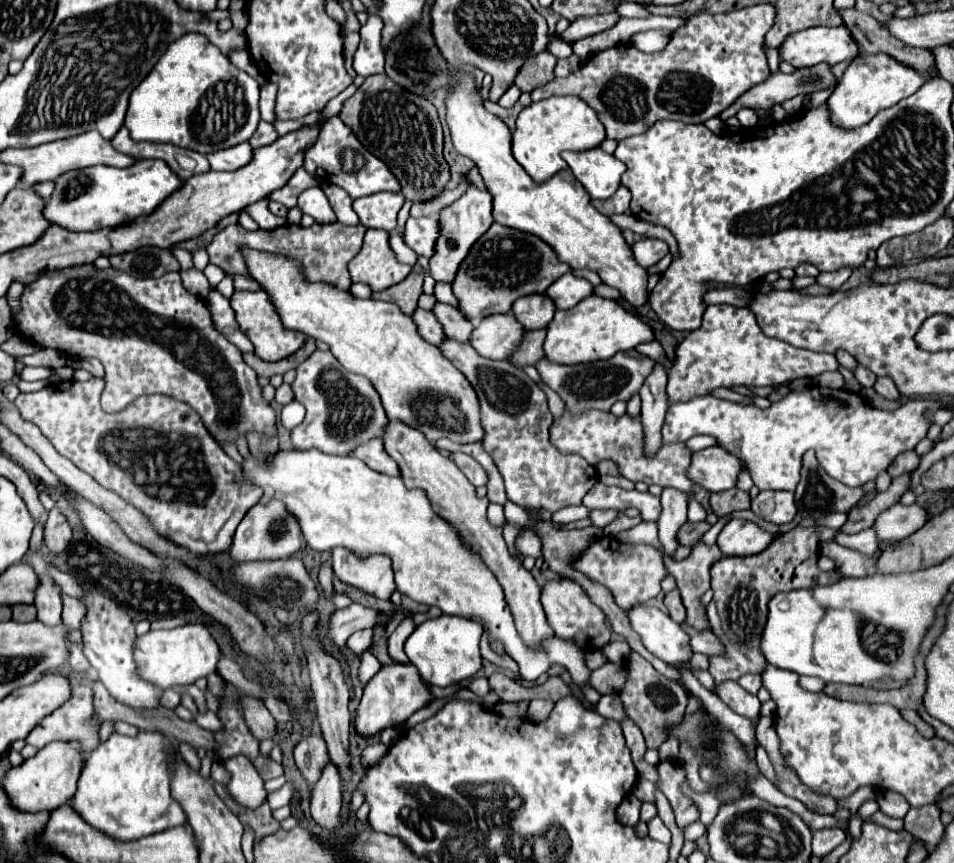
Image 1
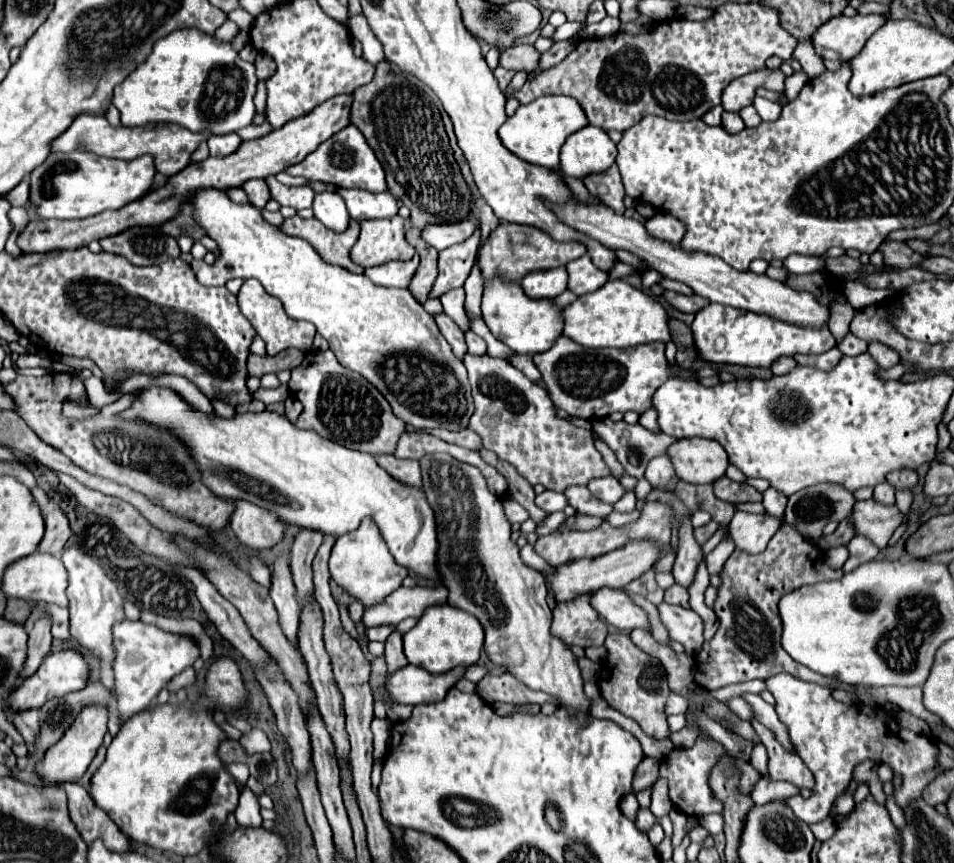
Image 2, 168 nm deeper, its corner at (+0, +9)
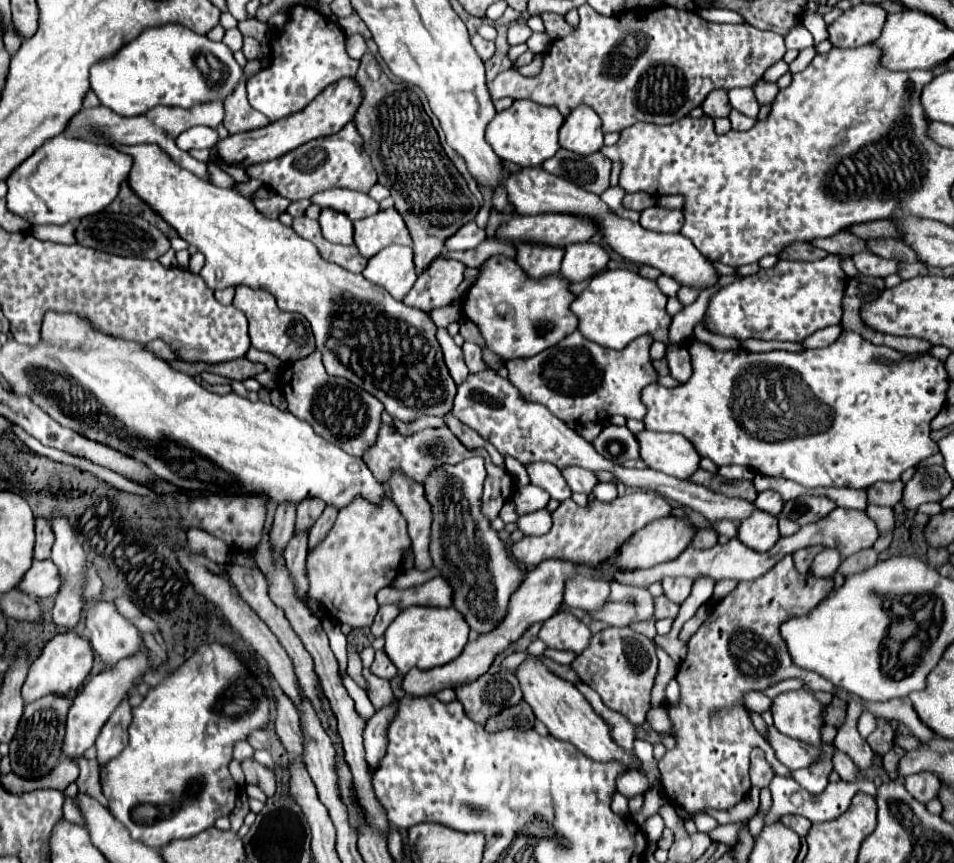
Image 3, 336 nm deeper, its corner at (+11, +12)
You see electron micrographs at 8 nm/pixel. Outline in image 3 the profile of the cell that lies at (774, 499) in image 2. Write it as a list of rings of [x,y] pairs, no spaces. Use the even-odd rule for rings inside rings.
[[[774,490],[760,492],[754,504],[756,504],[758,510],[764,510],[764,512],[768,512],[768,514],[772,514],[772,516],[778,516],[778,514],[782,512],[782,506],[784,506],[780,494],[774,492]]]

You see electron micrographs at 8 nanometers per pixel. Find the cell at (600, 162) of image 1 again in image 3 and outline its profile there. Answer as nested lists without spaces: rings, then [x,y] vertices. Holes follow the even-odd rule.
[[[586,104],[576,106],[560,128],[560,146],[576,154],[598,152],[602,148],[602,138],[602,122]]]

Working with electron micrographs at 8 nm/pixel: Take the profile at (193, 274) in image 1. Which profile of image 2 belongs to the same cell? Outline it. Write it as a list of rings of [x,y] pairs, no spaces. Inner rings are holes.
[[[205,189],[197,191],[191,203],[197,211],[201,227],[211,235],[221,251],[221,259],[213,265],[207,265],[203,259],[193,259],[191,269],[201,285],[219,287],[229,279],[257,279],[265,291],[277,297],[283,303],[285,313],[291,319],[311,321],[317,331],[329,341],[331,351],[337,355],[339,363],[351,371],[361,373],[369,383],[373,383],[381,395],[389,401],[393,413],[401,417],[407,425],[417,429],[449,429],[461,431],[467,429],[469,417],[473,415],[471,385],[467,379],[467,369],[461,359],[453,357],[449,343],[439,333],[433,317],[413,299],[407,289],[381,287],[373,285],[365,275],[355,275],[343,267],[325,263],[319,253],[299,237],[281,233],[277,227],[269,225],[257,207],[253,205],[235,205],[223,191]]]

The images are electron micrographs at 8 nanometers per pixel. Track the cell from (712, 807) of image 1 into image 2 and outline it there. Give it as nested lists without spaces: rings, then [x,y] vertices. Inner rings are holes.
[[[705,815],[699,817],[699,825],[705,827],[711,833],[721,833],[723,831],[723,819],[719,815]]]

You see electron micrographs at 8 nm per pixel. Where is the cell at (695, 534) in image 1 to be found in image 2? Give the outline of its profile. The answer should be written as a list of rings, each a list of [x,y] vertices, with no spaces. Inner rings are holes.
[[[711,519],[707,525],[697,527],[697,529],[693,531],[693,535],[695,535],[695,539],[697,539],[699,543],[705,543],[705,541],[707,541],[707,539],[709,539],[709,537],[711,537],[715,531],[717,531],[717,527],[719,527],[719,525],[717,525],[717,523]]]

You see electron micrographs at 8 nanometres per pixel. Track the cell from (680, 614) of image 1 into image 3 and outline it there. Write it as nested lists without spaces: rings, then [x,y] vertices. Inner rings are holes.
[[[660,596],[654,600],[654,618],[676,618],[680,606],[676,606],[674,602],[670,602],[666,596]]]

